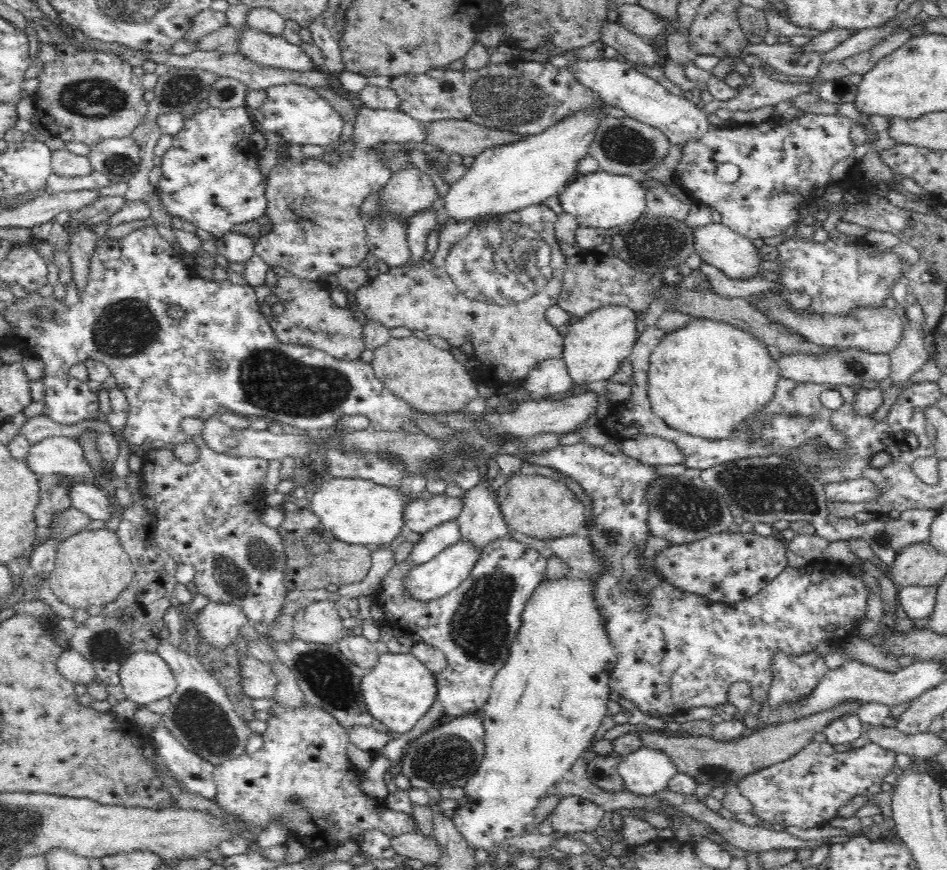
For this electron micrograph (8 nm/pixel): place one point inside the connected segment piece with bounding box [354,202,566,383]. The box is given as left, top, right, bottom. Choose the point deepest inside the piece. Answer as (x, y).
(491, 286)

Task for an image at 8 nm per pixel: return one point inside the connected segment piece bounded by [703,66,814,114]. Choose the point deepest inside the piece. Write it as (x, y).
(763, 91)

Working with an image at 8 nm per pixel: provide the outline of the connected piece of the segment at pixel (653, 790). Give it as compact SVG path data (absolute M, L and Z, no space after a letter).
M644 747L628 757L622 757L618 772L625 782L625 789L638 796L656 796L667 790L670 779L678 773L670 760L664 754L657 751L646 750Z

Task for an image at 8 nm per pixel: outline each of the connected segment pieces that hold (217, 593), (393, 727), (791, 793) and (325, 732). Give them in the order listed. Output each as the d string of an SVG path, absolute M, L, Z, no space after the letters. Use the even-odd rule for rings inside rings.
M198 432L190 438L202 449L202 458L196 464L182 464L173 451L150 448L145 451L142 469L139 472L146 484L149 497L154 499L157 523L153 539L158 548L165 550L170 558L194 567L196 592L208 602L227 604L240 609L246 622L258 626L276 627L283 618L288 600L288 553L286 539L280 529L264 522L264 499L268 490L264 488L268 474L268 461L258 457L239 457L218 452L210 447L204 433Z
M411 653L380 655L376 666L361 681L360 689L368 715L387 726L389 732L400 735L410 732L438 698L435 675Z
M812 742L806 746L797 756L788 761L777 763L770 768L764 768L754 774L746 776L740 784L740 791L748 797L754 807L758 808L757 815L768 824L784 824L787 827L796 826L800 829L810 829L836 819L844 808L848 809L848 804L852 800L862 797L870 797L878 794L880 786L884 784L884 778L892 772L896 772L896 752L891 752L880 748L880 746L868 743L863 748L851 748L848 750L832 747L828 742Z
M275 696L269 699L269 704L268 728L262 735L264 744L261 749L215 767L215 797L224 814L239 818L255 836L266 828L274 814L285 812L291 818L291 830L309 849L333 849L352 838L358 841L370 828L380 828L390 836L416 831L417 825L412 815L386 809L382 802L364 795L360 789L359 777L347 757L347 745L351 742L350 733L327 709L305 700L301 704L283 704ZM296 795L304 799L304 805L307 806L304 811L289 804L289 800Z

